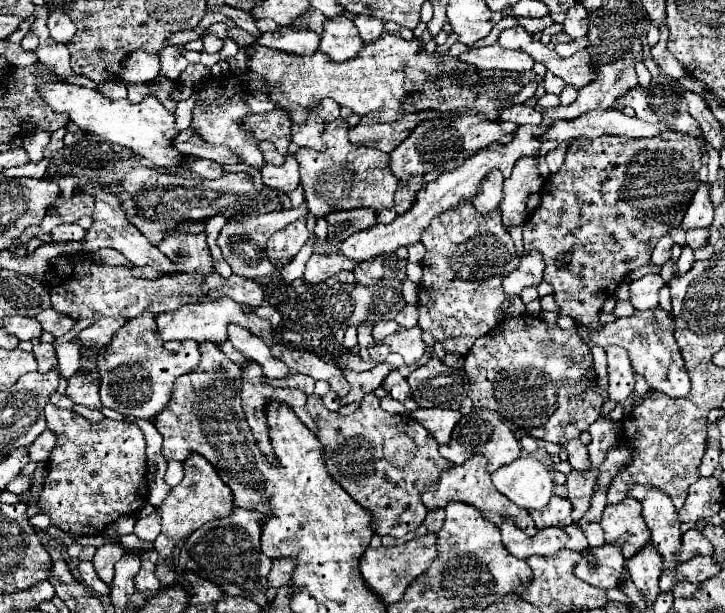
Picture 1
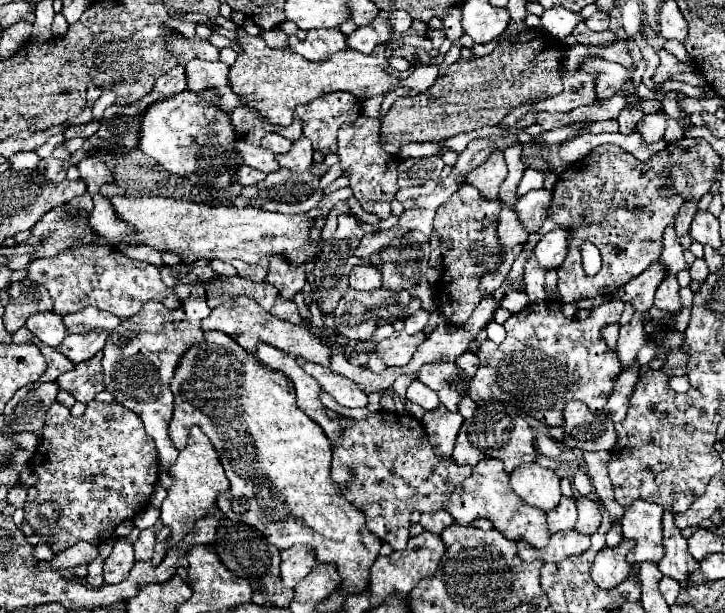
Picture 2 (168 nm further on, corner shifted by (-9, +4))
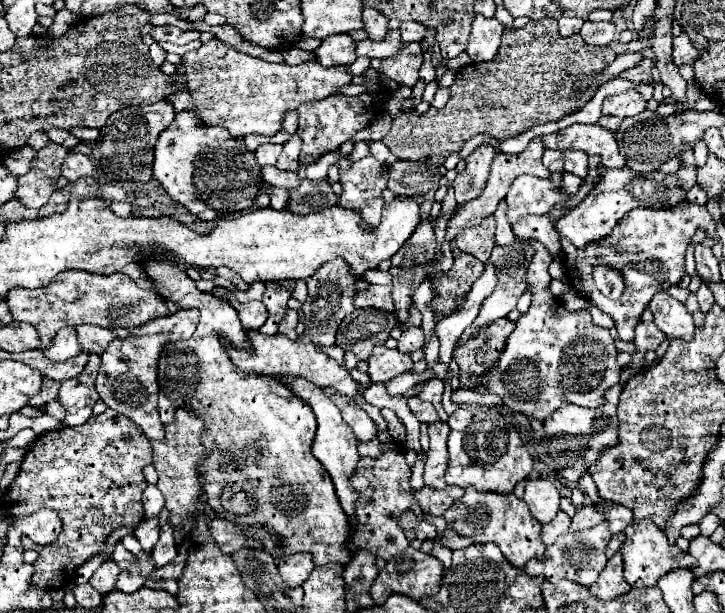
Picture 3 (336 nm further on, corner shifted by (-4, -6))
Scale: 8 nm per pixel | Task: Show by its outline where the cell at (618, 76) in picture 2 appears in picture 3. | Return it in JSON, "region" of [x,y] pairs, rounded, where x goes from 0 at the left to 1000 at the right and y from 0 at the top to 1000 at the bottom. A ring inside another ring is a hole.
{"region":[[[869,147],[863,153],[839,157],[833,163],[830,186],[833,189],[855,189],[855,192],[863,192],[863,189],[877,189],[877,186],[883,186],[888,179],[891,179],[888,157],[883,150],[877,150],[877,147]]]}

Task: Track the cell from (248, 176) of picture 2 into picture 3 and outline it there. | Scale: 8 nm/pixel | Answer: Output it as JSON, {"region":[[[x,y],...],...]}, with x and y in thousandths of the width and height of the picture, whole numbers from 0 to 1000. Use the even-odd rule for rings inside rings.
{"region":[[[364,300],[361,303],[361,313],[375,313],[375,339],[378,343],[392,343],[394,336],[397,336],[397,326],[400,326],[400,313],[397,310],[392,310],[392,307],[378,307],[378,303],[372,303],[372,300]]]}

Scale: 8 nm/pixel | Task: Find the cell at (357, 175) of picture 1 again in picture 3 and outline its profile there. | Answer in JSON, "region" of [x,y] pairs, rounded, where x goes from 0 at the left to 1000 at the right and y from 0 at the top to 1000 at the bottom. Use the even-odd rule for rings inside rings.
{"region":[[[472,254],[466,271],[472,300],[466,336],[497,346],[508,365],[519,369],[530,339],[524,316],[535,297],[535,274],[516,254],[505,254],[494,264],[483,264],[480,254]]]}

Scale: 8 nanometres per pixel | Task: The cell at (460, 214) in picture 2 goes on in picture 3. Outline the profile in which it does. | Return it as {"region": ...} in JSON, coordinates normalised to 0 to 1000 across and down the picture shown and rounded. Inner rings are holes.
{"region":[[[676,352],[673,359],[668,359],[659,372],[643,372],[632,382],[629,398],[637,411],[651,414],[654,421],[670,427],[676,421],[679,405],[684,401],[681,395],[681,378],[684,378],[684,362]]]}

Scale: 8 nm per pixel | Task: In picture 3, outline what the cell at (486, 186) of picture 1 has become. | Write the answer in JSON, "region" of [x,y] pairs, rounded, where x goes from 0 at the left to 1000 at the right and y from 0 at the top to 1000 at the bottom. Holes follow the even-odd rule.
{"region":[[[662,235],[643,258],[643,274],[632,281],[629,294],[623,297],[632,333],[643,333],[646,326],[654,326],[657,320],[662,320],[676,287],[676,268],[681,254],[684,254],[684,245],[676,235]]]}

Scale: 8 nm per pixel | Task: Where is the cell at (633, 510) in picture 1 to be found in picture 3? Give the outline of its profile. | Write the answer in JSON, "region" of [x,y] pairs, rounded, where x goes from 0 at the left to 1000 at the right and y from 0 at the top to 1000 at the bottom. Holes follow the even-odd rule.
{"region":[[[883,848],[869,855],[863,865],[863,884],[858,887],[855,900],[861,907],[861,943],[872,959],[883,956],[905,956],[908,943],[921,936],[932,927],[957,927],[960,914],[949,900],[941,900],[935,891],[924,891],[919,871],[899,855],[899,848]]]}

